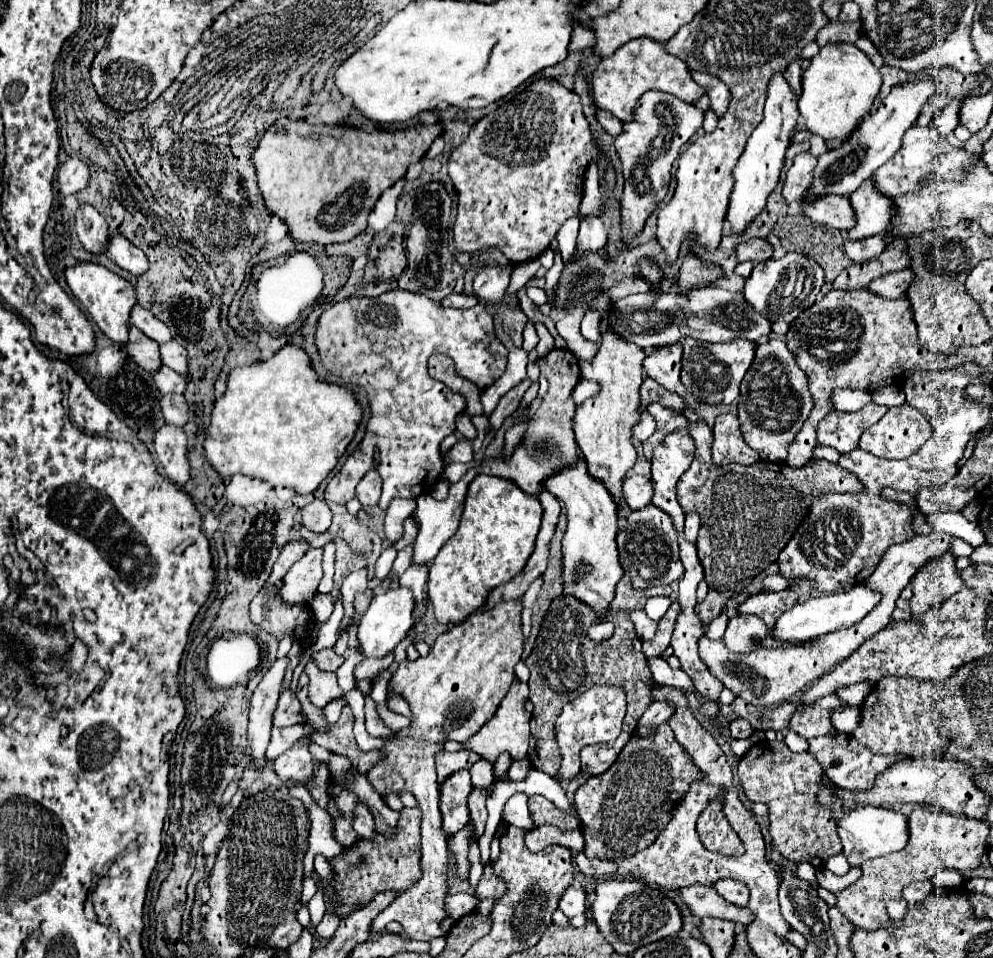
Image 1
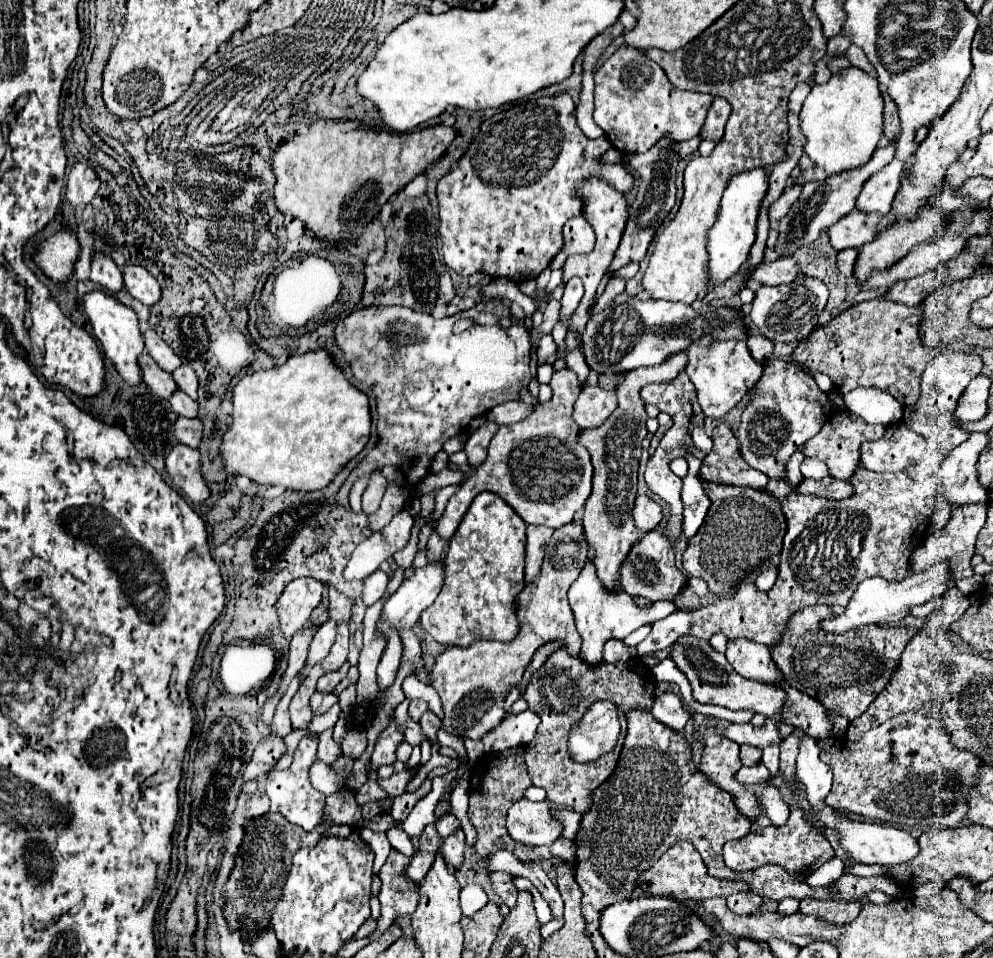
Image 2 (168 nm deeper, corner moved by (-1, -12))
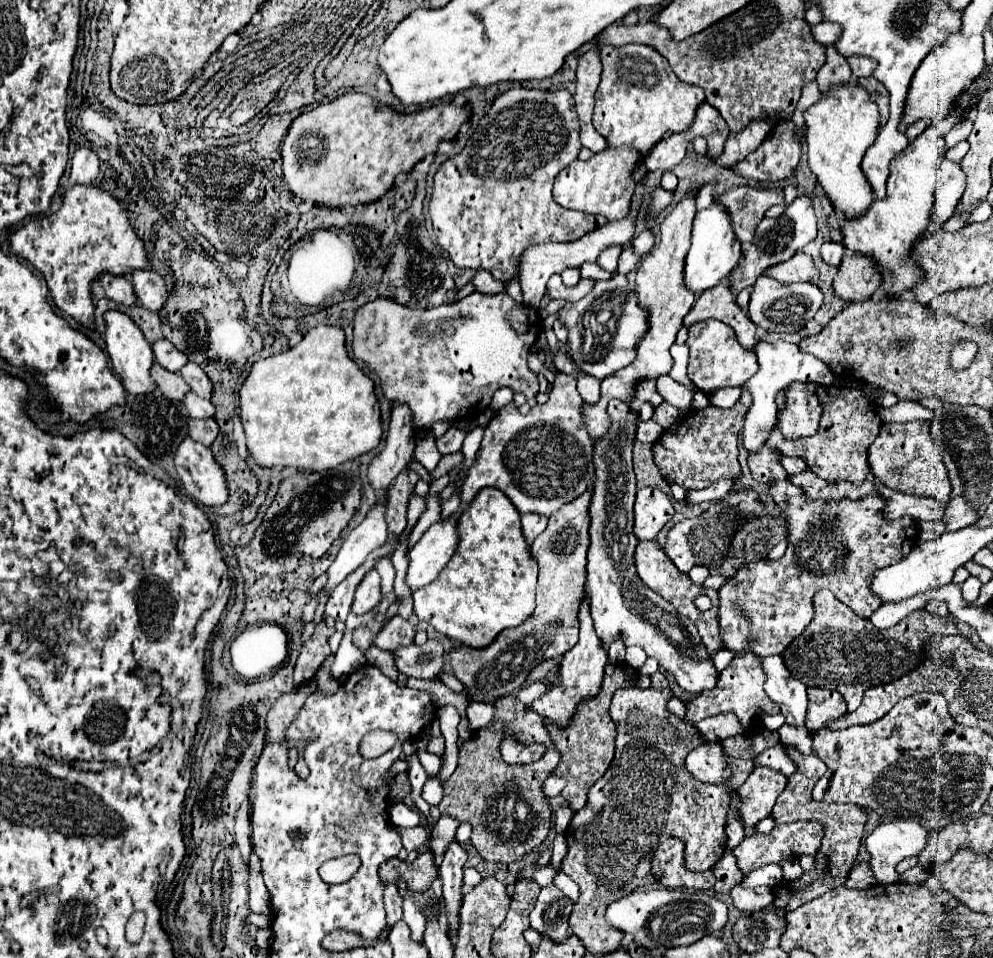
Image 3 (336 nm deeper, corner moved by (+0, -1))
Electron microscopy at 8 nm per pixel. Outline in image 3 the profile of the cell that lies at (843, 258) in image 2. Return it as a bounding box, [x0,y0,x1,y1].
[821,242,845,266]

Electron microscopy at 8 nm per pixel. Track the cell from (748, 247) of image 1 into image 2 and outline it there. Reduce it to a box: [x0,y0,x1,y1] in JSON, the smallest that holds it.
[752,257,800,285]

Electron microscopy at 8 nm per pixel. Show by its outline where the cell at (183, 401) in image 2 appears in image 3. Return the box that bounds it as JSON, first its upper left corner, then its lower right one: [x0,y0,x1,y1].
[183,392,215,418]

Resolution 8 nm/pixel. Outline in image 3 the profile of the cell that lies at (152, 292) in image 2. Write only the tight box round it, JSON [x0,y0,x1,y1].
[129,268,167,312]

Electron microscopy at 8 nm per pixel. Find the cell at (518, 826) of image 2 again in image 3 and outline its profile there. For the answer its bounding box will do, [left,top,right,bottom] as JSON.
[553,804,573,834]

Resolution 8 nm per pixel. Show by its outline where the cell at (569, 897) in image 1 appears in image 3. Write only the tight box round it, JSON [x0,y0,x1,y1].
[529,884,571,942]

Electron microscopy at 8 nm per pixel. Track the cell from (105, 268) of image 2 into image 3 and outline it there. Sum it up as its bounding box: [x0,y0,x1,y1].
[99,274,135,306]

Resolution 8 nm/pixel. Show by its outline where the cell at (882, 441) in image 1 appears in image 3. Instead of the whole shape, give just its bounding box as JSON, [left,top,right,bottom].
[869,420,949,502]

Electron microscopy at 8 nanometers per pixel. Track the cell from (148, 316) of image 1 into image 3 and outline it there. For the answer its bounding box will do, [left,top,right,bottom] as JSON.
[153,338,187,372]

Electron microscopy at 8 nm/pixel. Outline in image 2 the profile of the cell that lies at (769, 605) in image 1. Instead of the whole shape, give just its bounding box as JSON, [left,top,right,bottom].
[772,605,918,721]

